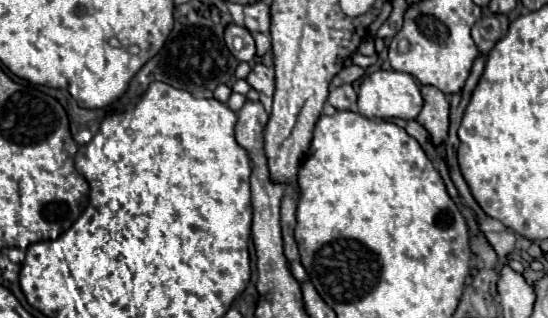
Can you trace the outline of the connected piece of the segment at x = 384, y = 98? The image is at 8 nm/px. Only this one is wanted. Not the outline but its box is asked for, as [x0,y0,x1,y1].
[358,70,424,120]

